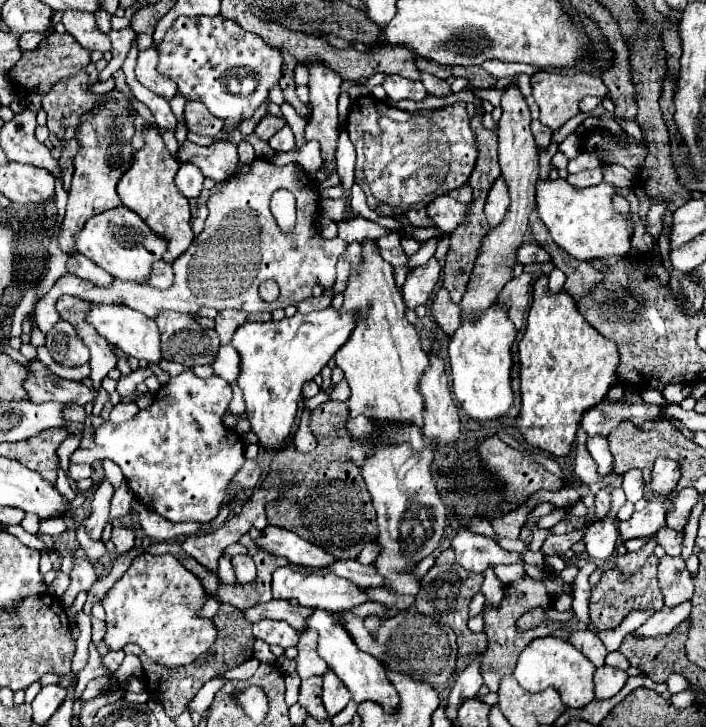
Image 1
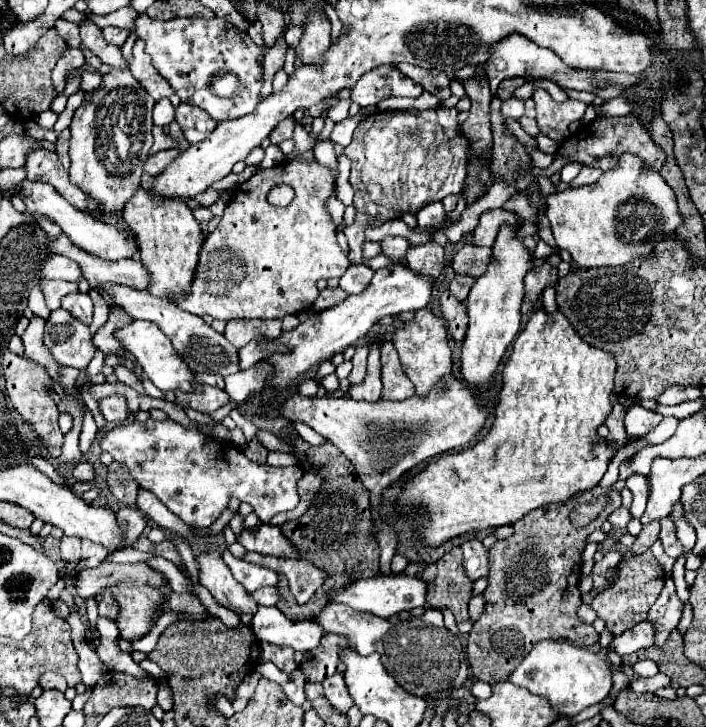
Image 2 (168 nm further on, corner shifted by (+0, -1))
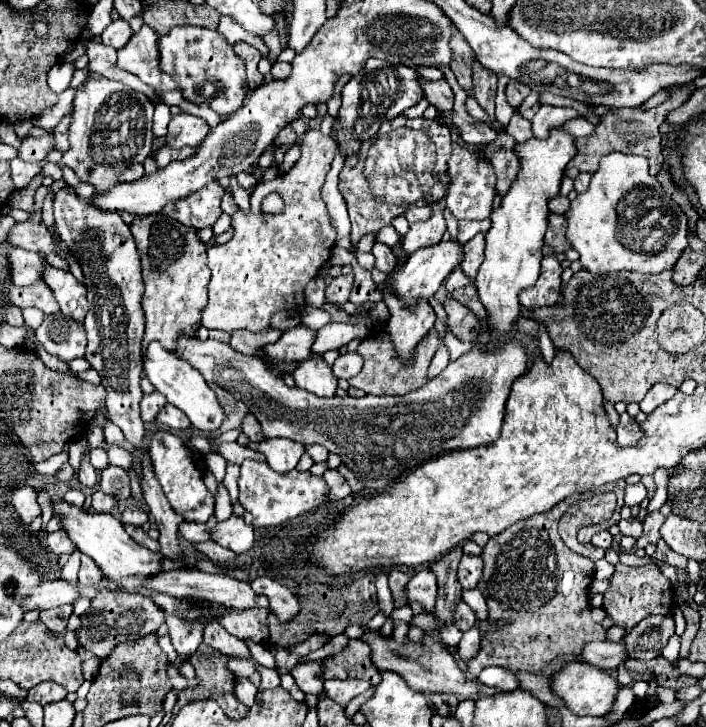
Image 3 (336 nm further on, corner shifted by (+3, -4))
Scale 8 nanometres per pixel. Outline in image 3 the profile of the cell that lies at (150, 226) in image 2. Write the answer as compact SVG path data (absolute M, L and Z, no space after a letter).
M166 216L136 218L130 230L142 258L142 308L146 314L142 354L146 354L148 344L152 340L158 340L162 348L176 352L180 336L196 336L196 330L200 328L202 310L208 304L210 270L206 266L206 244L198 240L196 230L190 230Z

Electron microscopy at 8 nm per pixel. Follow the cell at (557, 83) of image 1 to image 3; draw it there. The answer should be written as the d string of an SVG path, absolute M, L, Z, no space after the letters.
M540 106L536 112L532 126L534 126L534 136L536 138L548 138L552 128L562 126L564 122L576 118L578 112L574 108L554 108L554 106Z

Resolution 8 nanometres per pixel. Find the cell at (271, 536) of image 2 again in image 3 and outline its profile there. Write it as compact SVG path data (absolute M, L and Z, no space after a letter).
M232 514L228 520L218 522L210 530L210 538L220 544L222 548L232 550L234 554L248 552L254 546L254 530L252 526L246 526L244 520L236 514Z

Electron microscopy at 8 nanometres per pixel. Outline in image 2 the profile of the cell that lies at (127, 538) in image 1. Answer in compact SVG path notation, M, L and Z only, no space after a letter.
M121 507L117 511L117 525L123 533L123 543L125 547L133 545L133 541L141 535L143 527L147 525L145 515L139 509L131 509L131 507Z

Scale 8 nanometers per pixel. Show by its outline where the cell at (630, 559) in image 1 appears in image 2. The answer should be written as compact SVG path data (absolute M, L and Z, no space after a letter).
M649 523L649 525L643 525L641 533L637 535L633 547L631 547L631 553L637 555L637 553L645 553L655 541L659 539L659 523Z

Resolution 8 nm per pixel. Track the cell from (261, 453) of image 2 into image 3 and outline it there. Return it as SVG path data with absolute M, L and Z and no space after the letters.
M248 414L248 416L242 420L242 430L244 430L244 434L246 434L252 442L262 442L262 440L264 440L264 438L262 438L260 424L258 424L258 420L256 420L252 414Z

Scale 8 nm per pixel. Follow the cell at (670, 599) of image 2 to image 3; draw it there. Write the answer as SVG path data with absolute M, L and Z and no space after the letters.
M650 614L638 626L630 630L624 638L624 648L628 658L652 660L662 654L662 648L668 644L674 634L674 618L664 614Z

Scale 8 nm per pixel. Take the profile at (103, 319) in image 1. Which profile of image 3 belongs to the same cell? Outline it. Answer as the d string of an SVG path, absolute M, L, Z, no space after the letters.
M152 342L148 346L148 356L144 360L144 376L154 384L154 388L160 394L166 396L166 400L170 404L174 404L176 408L180 408L188 416L188 420L194 428L204 430L204 432L212 432L212 430L218 430L220 424L224 422L226 414L216 400L216 392L206 384L202 374L196 368L192 368L186 360L164 350L158 342Z

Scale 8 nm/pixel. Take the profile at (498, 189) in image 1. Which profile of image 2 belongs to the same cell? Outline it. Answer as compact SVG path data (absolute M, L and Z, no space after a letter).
M489 209L483 211L479 217L479 225L473 231L475 245L483 245L483 247L493 247L497 233L503 225L513 225L517 223L517 213L507 211L507 209Z

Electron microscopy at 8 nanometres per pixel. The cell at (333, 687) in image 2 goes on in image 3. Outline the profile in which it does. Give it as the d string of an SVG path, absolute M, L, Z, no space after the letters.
M332 678L332 680L324 682L326 696L332 698L340 706L346 706L354 696L366 692L368 688L370 688L370 682L366 682L366 680L338 680L338 678Z

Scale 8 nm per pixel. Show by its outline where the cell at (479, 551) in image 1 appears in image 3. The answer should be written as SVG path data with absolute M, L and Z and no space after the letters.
M462 556L458 566L458 582L464 590L476 588L478 580L482 578L482 560L480 556Z

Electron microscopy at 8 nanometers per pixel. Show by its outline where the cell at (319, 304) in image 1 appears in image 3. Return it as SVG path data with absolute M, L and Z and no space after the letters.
M340 274L338 278L334 278L328 284L328 288L326 288L326 300L328 302L336 302L336 304L344 304L344 302L348 302L350 290L352 290L352 274L348 274L348 276Z

